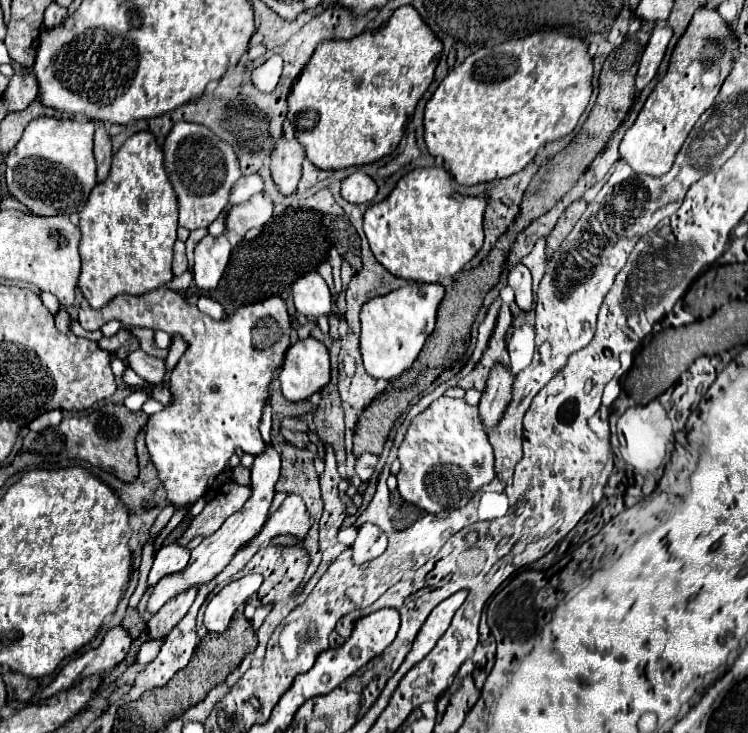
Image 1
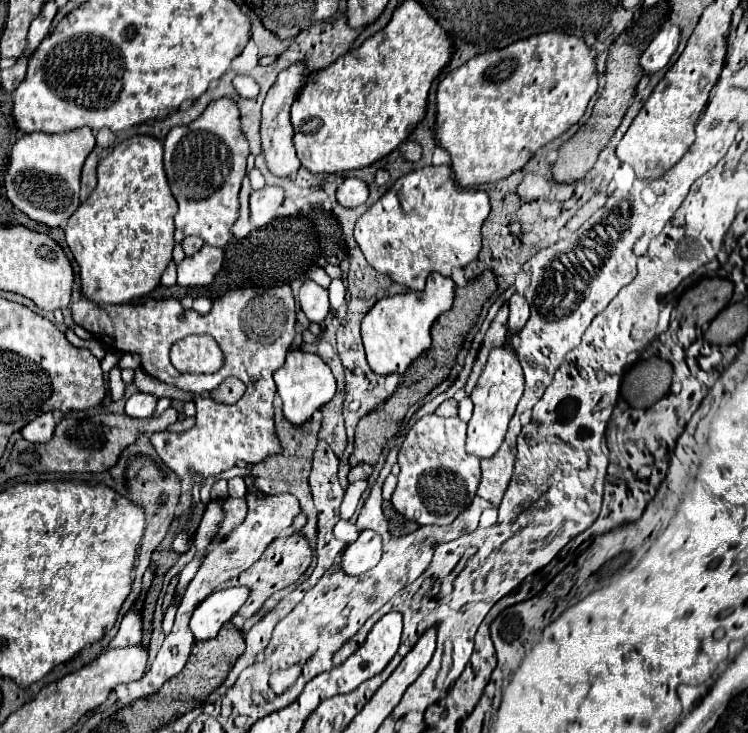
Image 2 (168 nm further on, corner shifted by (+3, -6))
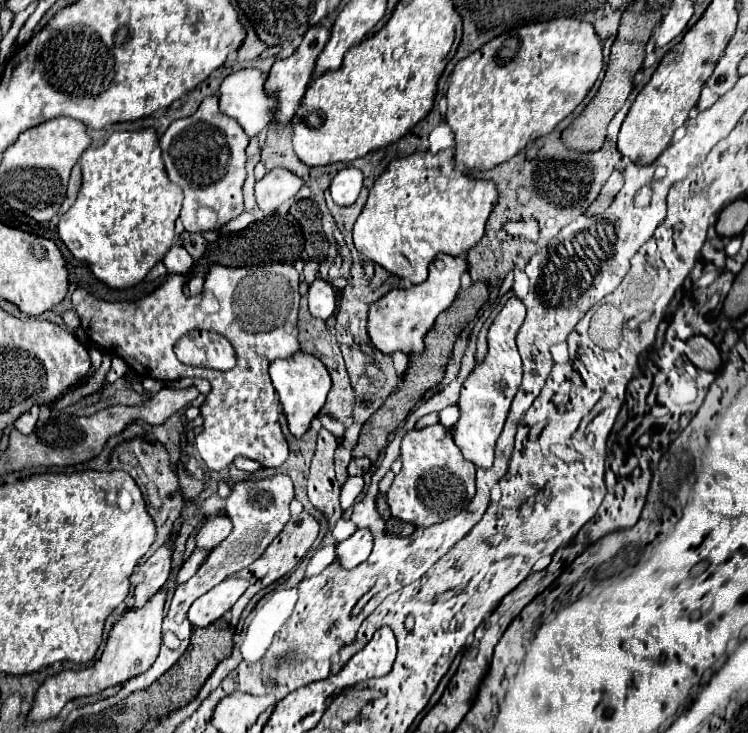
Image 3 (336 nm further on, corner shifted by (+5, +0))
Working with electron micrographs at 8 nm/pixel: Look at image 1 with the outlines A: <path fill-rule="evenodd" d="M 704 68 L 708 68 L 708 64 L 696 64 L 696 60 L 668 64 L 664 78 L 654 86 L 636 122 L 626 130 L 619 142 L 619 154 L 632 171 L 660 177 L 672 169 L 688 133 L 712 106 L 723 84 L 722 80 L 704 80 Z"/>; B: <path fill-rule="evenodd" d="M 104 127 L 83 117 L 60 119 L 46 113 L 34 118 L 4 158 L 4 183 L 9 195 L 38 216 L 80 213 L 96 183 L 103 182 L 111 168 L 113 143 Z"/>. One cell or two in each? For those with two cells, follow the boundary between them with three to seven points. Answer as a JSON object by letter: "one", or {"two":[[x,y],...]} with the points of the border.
{"A":"one","B":{"two":[[98,124],[92,139],[97,182]]}}

